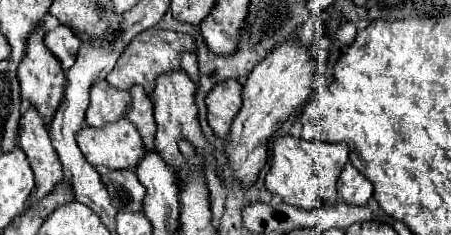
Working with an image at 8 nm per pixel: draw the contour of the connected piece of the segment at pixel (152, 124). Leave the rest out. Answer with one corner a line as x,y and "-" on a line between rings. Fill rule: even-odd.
132,87
132,105
130,111
126,111
126,117
136,125
144,147
154,151
154,137
156,137
156,121
154,121
154,105
150,103
150,97
142,91
142,87

